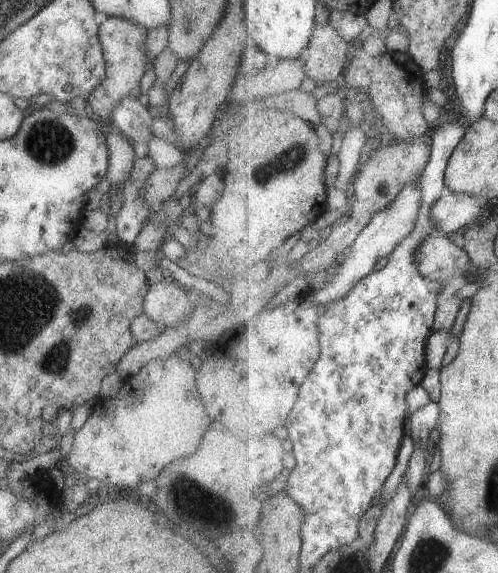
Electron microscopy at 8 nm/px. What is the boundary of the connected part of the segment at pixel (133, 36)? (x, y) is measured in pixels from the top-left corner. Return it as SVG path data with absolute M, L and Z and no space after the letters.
M107 16L98 26L98 39L105 63L104 80L90 90L87 102L92 109L92 118L100 125L110 118L110 112L118 100L132 94L140 97L139 83L147 65L146 44L148 29L138 26L126 18Z

